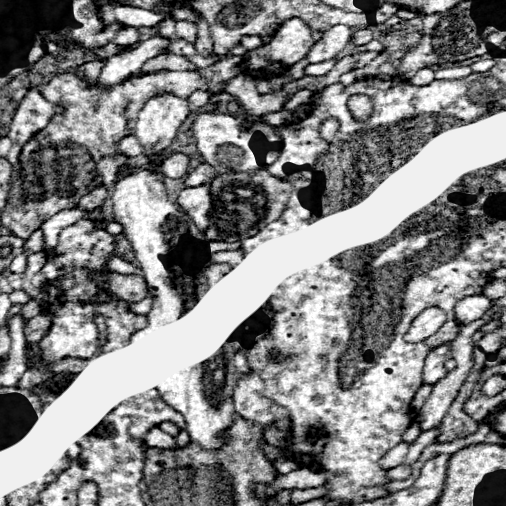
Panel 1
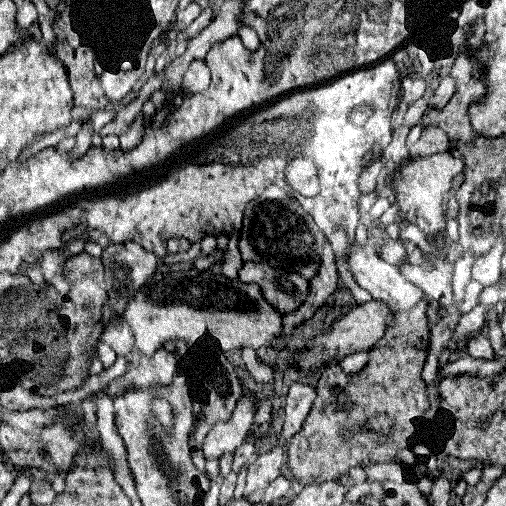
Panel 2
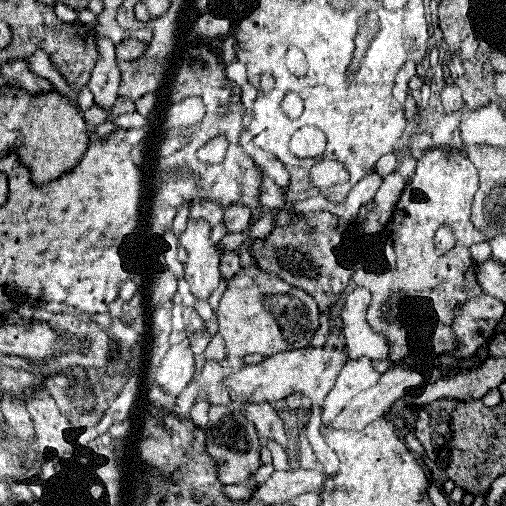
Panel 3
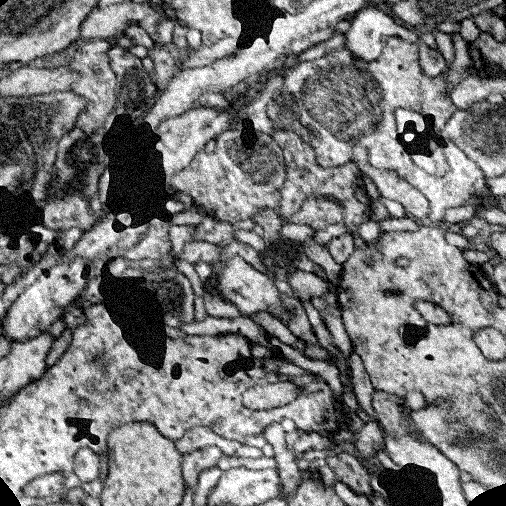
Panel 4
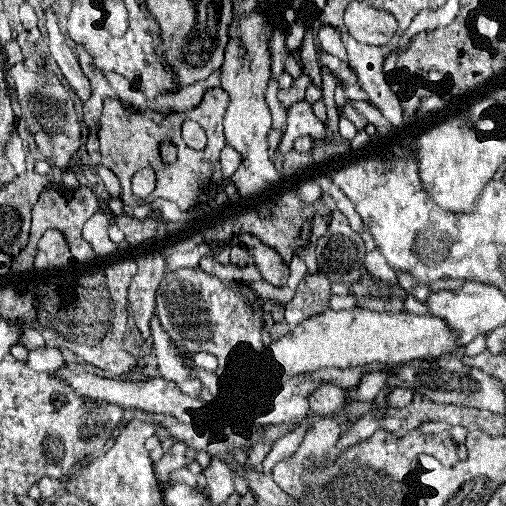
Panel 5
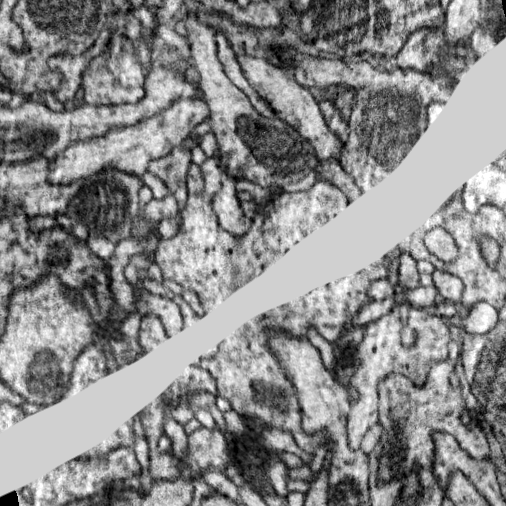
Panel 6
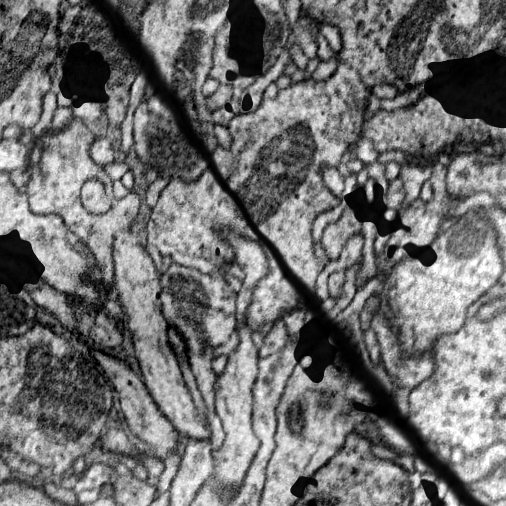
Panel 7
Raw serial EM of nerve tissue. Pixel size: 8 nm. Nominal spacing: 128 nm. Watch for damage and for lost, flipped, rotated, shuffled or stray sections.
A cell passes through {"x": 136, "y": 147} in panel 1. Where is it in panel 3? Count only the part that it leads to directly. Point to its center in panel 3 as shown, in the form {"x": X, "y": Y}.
{"x": 354, "y": 377}

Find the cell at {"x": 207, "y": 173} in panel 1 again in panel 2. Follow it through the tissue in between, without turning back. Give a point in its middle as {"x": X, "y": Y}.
{"x": 324, "y": 282}

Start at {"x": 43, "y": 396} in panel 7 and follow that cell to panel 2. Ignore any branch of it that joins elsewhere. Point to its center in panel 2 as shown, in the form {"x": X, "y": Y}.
{"x": 477, "y": 419}

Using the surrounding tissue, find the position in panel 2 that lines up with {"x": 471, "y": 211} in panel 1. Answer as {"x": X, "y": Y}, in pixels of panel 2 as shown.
{"x": 297, "y": 52}

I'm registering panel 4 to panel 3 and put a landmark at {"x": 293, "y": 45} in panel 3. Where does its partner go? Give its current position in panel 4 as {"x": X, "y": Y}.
{"x": 424, "y": 380}

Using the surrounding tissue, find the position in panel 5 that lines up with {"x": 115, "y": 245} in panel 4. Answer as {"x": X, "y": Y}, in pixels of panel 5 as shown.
{"x": 349, "y": 326}

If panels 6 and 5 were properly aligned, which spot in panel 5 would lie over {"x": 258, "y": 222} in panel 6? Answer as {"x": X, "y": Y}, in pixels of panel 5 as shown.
{"x": 223, "y": 236}

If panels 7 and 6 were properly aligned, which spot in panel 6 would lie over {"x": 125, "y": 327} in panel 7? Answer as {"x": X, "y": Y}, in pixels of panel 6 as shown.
{"x": 327, "y": 102}

